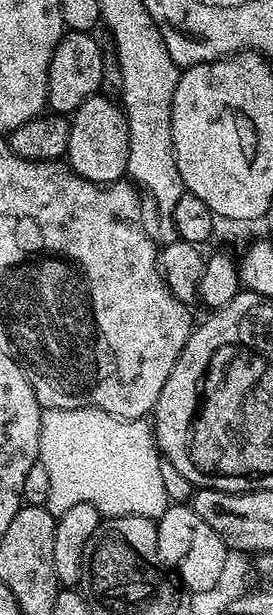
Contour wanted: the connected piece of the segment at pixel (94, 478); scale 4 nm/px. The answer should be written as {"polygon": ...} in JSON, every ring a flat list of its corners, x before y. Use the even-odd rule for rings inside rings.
{"polygon":[[82,407,81,409,53,409,46,408,41,417,41,437,39,438,39,457,41,471,47,474,47,500,45,506,52,515,58,517,65,513,65,509,73,509,73,505,88,503,99,510,100,516,114,517,117,515,136,515,137,517,149,517,158,521,167,511,169,500,165,491,165,484,161,479,160,461,161,452,159,444,155,441,155,433,150,422,143,419,120,417,105,413,100,407]]}

